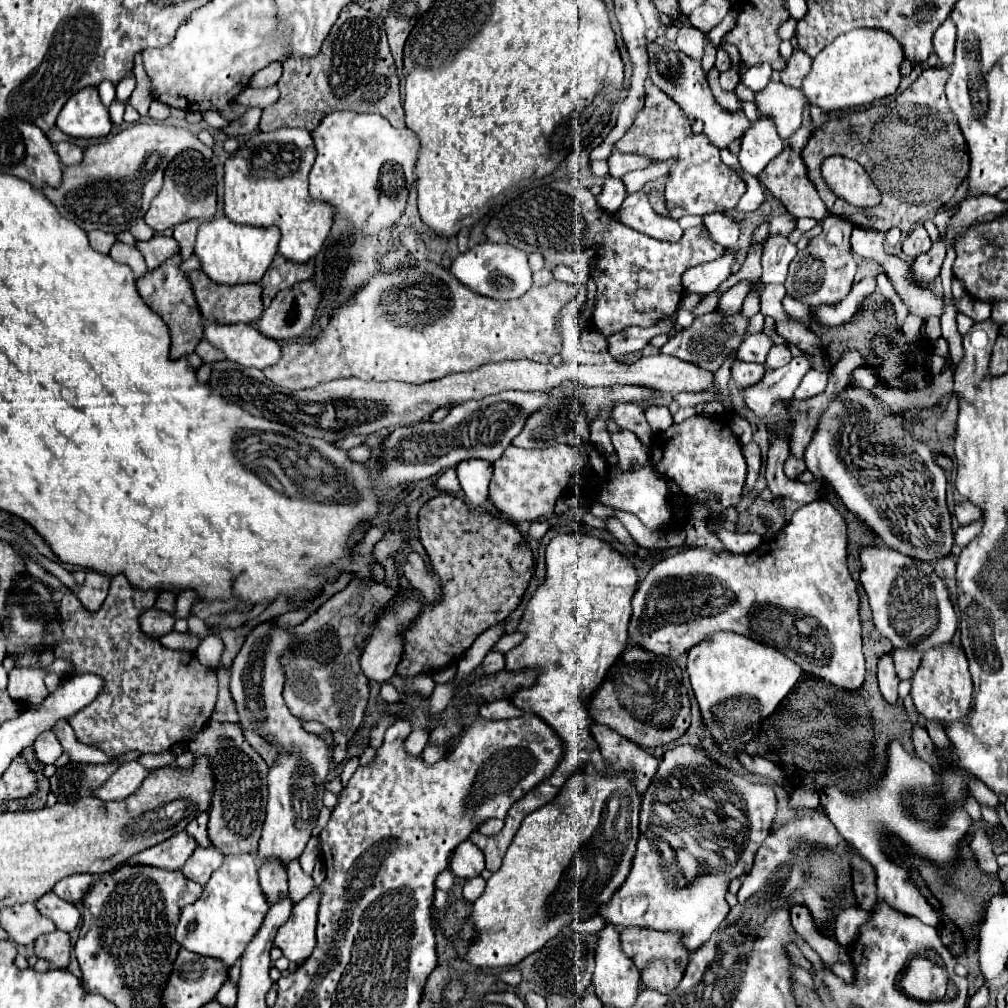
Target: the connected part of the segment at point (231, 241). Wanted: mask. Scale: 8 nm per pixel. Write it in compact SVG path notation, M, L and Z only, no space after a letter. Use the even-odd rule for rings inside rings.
M214 218L198 226L194 254L202 264L202 272L216 284L252 284L258 282L278 250L278 230L276 228L254 228L244 224L234 224L230 220Z

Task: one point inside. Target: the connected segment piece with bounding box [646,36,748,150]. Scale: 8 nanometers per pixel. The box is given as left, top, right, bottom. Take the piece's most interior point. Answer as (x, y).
(681, 78)

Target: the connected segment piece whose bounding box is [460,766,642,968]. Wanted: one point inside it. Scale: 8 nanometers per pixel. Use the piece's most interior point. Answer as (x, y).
(589, 847)

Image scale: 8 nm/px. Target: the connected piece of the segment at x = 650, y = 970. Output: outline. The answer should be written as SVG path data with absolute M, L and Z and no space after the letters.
M624 928L620 932L622 952L636 964L640 970L642 986L658 990L660 994L670 994L684 976L690 954L682 944L678 944L678 932L654 932L648 928Z

